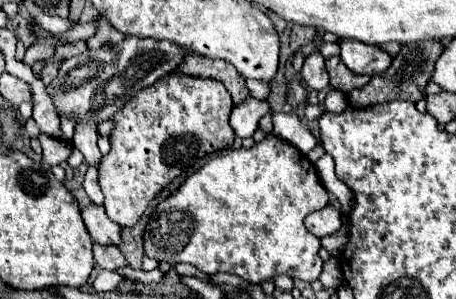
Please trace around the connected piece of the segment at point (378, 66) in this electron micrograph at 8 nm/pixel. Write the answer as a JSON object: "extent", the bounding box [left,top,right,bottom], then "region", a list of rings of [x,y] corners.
{"extent":[339,41,391,75],"region":[[[339,41],[343,63],[359,75],[377,75],[391,65],[391,55],[373,45],[361,45],[361,41]]]}

